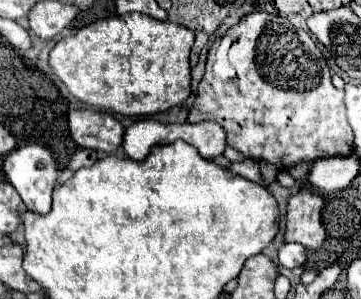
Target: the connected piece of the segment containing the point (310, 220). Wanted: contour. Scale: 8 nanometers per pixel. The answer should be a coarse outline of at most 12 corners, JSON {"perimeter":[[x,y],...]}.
{"perimeter":[[312,190],[292,194],[286,242],[308,250],[326,239],[324,198]]}

